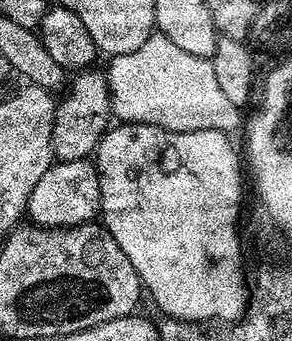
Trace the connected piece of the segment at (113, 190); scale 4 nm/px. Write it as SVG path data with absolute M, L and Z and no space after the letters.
M118 123L107 129L101 143L96 150L96 164L100 179L100 195L102 207L100 213L101 224L120 243L120 251L128 255L128 263L136 267L136 275L142 280L143 290L160 308L175 321L192 321L201 323L235 322L247 310L246 283L248 273L238 273L238 237L234 237L234 220L238 208L244 204L242 197L242 171L244 165L238 162L238 153L234 150L231 138L227 134L215 129L201 129L187 133L173 133L161 129L158 125L136 125L133 123Z

